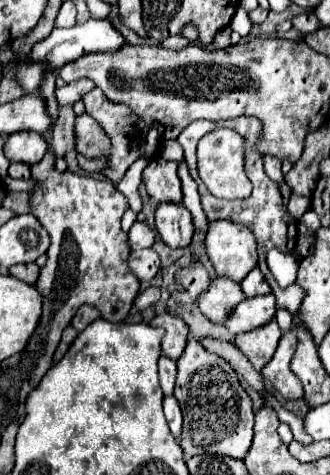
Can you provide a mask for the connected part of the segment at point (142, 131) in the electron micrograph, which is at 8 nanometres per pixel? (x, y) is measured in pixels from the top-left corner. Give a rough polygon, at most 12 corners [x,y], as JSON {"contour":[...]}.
{"contour":[[94,87],[86,113],[112,139],[106,177],[120,181],[142,155],[156,157],[160,137],[124,103]]}

